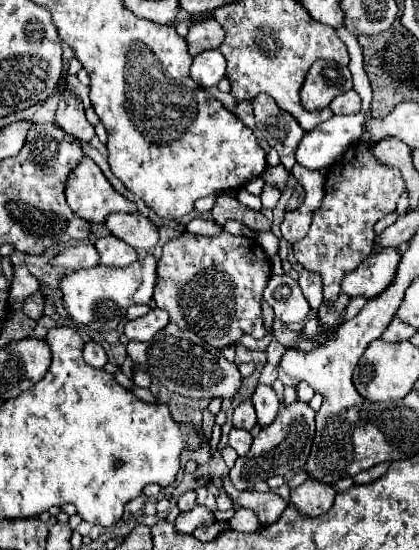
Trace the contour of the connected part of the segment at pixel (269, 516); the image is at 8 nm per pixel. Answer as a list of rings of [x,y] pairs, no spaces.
[[[223,479],[223,487],[235,499],[237,505],[255,511],[255,515],[259,517],[259,521],[263,525],[269,525],[269,523],[277,521],[279,515],[283,513],[283,509],[287,507],[287,501],[283,501],[273,491],[267,491],[267,493],[259,493],[259,491],[235,491],[235,487],[233,487],[233,483],[229,479]]]

